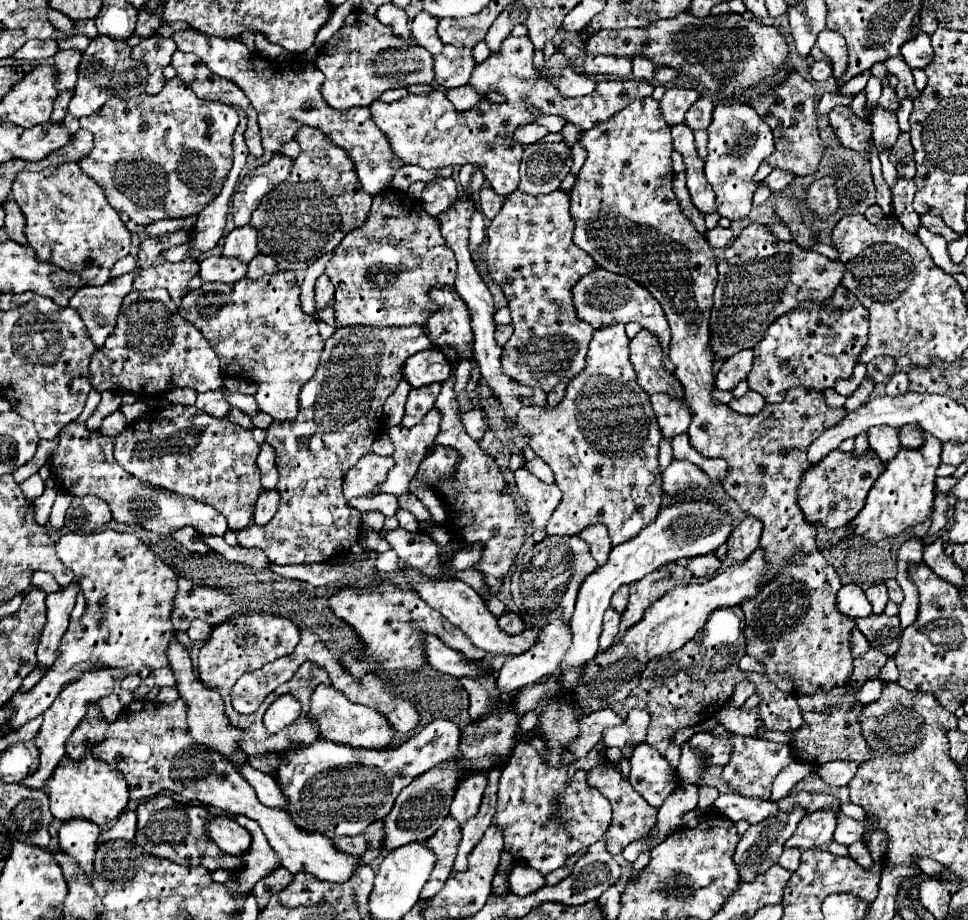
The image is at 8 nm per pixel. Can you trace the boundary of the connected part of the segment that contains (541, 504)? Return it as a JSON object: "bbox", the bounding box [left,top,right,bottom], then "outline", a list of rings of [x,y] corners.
{"bbox":[515,467,561,531],"outline":[[[525,467],[515,471],[515,481],[519,495],[527,501],[527,517],[531,519],[531,525],[539,531],[545,529],[553,515],[553,509],[557,509],[557,505],[561,503],[561,491],[555,483],[547,485],[539,481]]]}

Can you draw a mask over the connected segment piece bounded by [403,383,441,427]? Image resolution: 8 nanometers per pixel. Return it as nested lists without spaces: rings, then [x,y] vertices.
[[[441,383],[427,385],[425,389],[423,387],[411,389],[409,399],[407,399],[407,415],[403,417],[403,425],[413,427],[413,425],[421,423],[421,419],[427,415],[427,411],[433,409],[439,391],[441,391]]]

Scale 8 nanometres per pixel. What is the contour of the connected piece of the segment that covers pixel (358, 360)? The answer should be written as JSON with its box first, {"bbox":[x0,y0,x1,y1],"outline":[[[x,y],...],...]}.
{"bbox":[237,327,433,565],"outline":[[[339,327],[331,337],[329,341],[325,341],[325,349],[321,353],[321,361],[319,361],[319,367],[315,371],[315,375],[311,377],[311,381],[301,389],[299,393],[299,415],[293,419],[293,421],[273,421],[267,429],[267,443],[275,449],[275,465],[277,465],[277,471],[279,471],[279,481],[277,481],[277,491],[281,493],[281,505],[275,513],[275,517],[259,527],[259,525],[249,525],[249,529],[243,529],[237,533],[237,539],[239,539],[239,545],[243,547],[259,547],[267,559],[271,563],[277,563],[277,565],[309,565],[309,563],[325,563],[329,561],[331,557],[335,555],[347,555],[349,553],[349,547],[351,543],[357,541],[359,537],[359,529],[361,529],[361,513],[351,509],[343,497],[343,475],[367,453],[371,453],[371,445],[373,441],[379,437],[381,433],[381,423],[383,423],[383,403],[385,399],[395,391],[395,387],[399,385],[401,381],[401,369],[403,369],[403,363],[419,353],[419,351],[425,351],[425,349],[433,349],[427,333],[425,333],[425,327],[383,327],[383,329],[377,329],[377,327]]]}

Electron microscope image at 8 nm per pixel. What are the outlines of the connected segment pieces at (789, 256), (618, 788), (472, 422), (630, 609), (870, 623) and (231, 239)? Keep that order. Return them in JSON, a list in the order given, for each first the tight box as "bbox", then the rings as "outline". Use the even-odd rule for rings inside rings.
[{"bbox":[709,223,845,361],"outline":[[[757,223],[747,225],[741,235],[723,249],[717,269],[719,281],[709,321],[709,347],[715,361],[725,361],[743,349],[753,349],[777,317],[797,309],[803,301],[811,301],[819,307],[829,305],[845,273],[845,265],[839,261],[801,249],[795,243],[779,241]]]},{"bbox":[587,759,657,855],"outline":[[[603,759],[597,767],[593,767],[591,771],[587,771],[587,781],[591,787],[599,789],[613,805],[613,823],[605,835],[605,845],[607,845],[607,851],[611,855],[617,855],[621,853],[629,843],[637,841],[637,839],[643,839],[647,837],[647,833],[651,831],[651,827],[655,825],[657,821],[657,809],[651,807],[631,785],[629,781],[621,775],[621,767],[619,763],[613,763],[609,759]]]},{"bbox":[463,409,489,441],"outline":[[[471,409],[471,411],[463,413],[463,425],[465,425],[467,433],[471,435],[471,439],[481,441],[481,437],[485,435],[485,429],[489,427],[489,417],[483,409]]]},{"bbox":[615,563,693,641],"outline":[[[669,563],[663,565],[661,569],[649,573],[647,577],[643,577],[641,581],[635,581],[629,585],[631,595],[629,595],[629,605],[625,609],[625,613],[621,615],[621,623],[619,623],[619,633],[615,637],[615,641],[621,641],[623,633],[627,633],[629,627],[635,625],[635,621],[639,621],[645,613],[645,609],[657,601],[659,597],[663,597],[665,593],[669,593],[671,589],[675,589],[677,585],[685,585],[693,579],[693,573],[685,567],[685,565],[677,565],[677,563]]]},{"bbox":[855,615,901,657],"outline":[[[869,615],[855,621],[857,629],[867,637],[869,645],[883,651],[887,657],[895,657],[899,651],[901,627],[899,617],[889,615]]]},{"bbox":[223,225,261,263],"outline":[[[251,225],[237,227],[237,229],[233,229],[233,231],[225,237],[223,255],[235,257],[235,259],[239,259],[239,261],[249,263],[257,253],[261,253],[261,251],[257,249],[257,231],[255,231]]]}]

